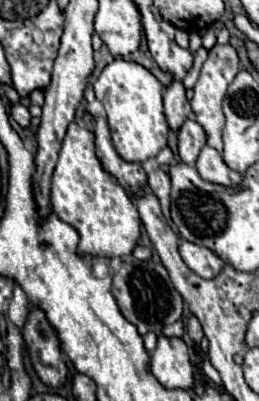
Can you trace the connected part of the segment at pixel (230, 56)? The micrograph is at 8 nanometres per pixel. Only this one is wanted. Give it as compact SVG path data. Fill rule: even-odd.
M216 44L210 52L208 52L208 58L200 70L200 78L194 86L194 96L190 100L192 104L192 112L196 114L196 122L204 128L206 136L208 136L208 144L214 146L218 152L223 152L222 141L222 128L224 128L224 112L222 112L222 98L226 94L226 88L228 84L234 80L234 76L238 74L240 66L238 66L238 56L236 56L236 50L226 44L226 46L220 46Z

